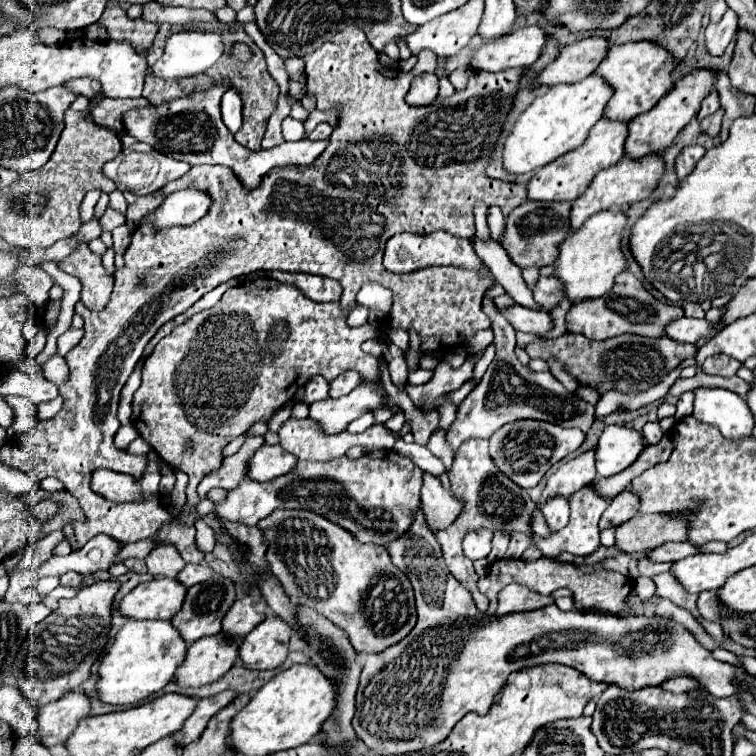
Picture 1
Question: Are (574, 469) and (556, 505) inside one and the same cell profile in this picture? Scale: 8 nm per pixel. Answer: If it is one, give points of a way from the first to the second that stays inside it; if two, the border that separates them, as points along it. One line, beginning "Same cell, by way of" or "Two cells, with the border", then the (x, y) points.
Two cells, with the border (540, 507), (543, 507), (545, 505), (545, 502), (551, 496), (561, 495), (565, 496), (565, 498), (568, 499)

